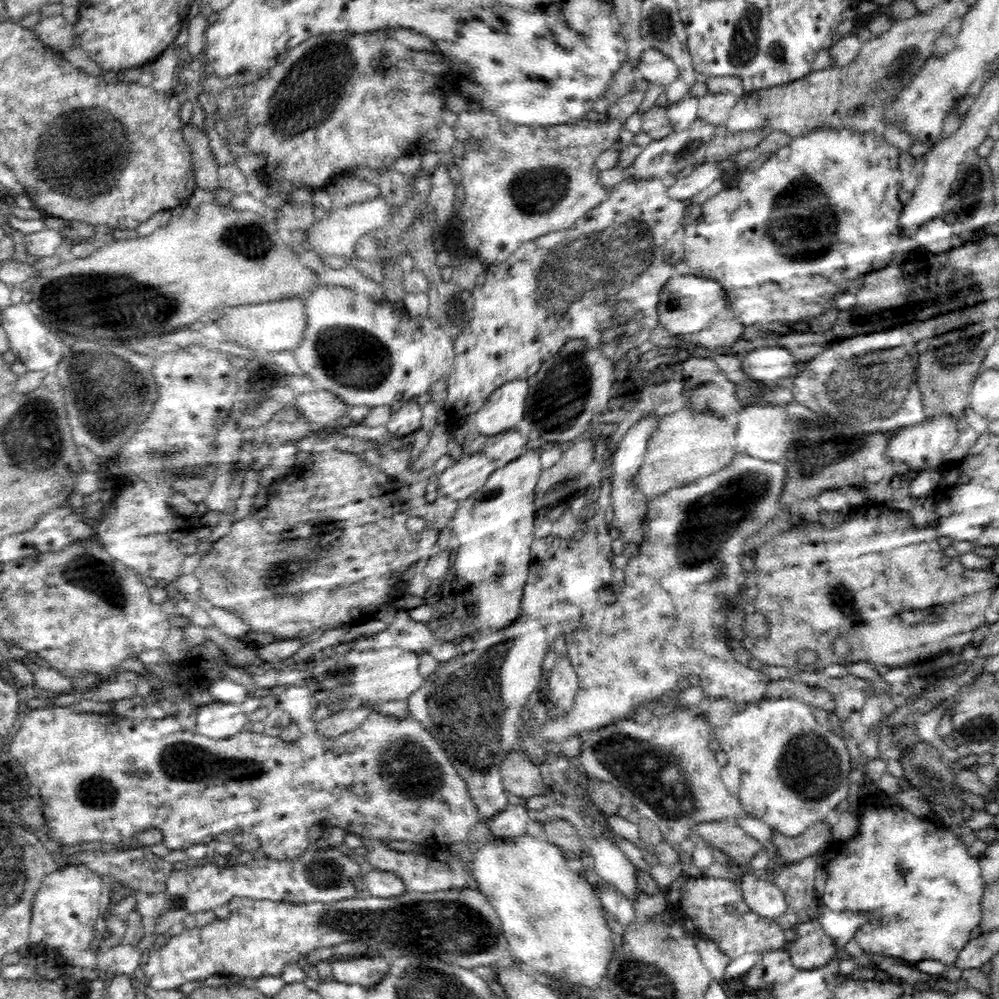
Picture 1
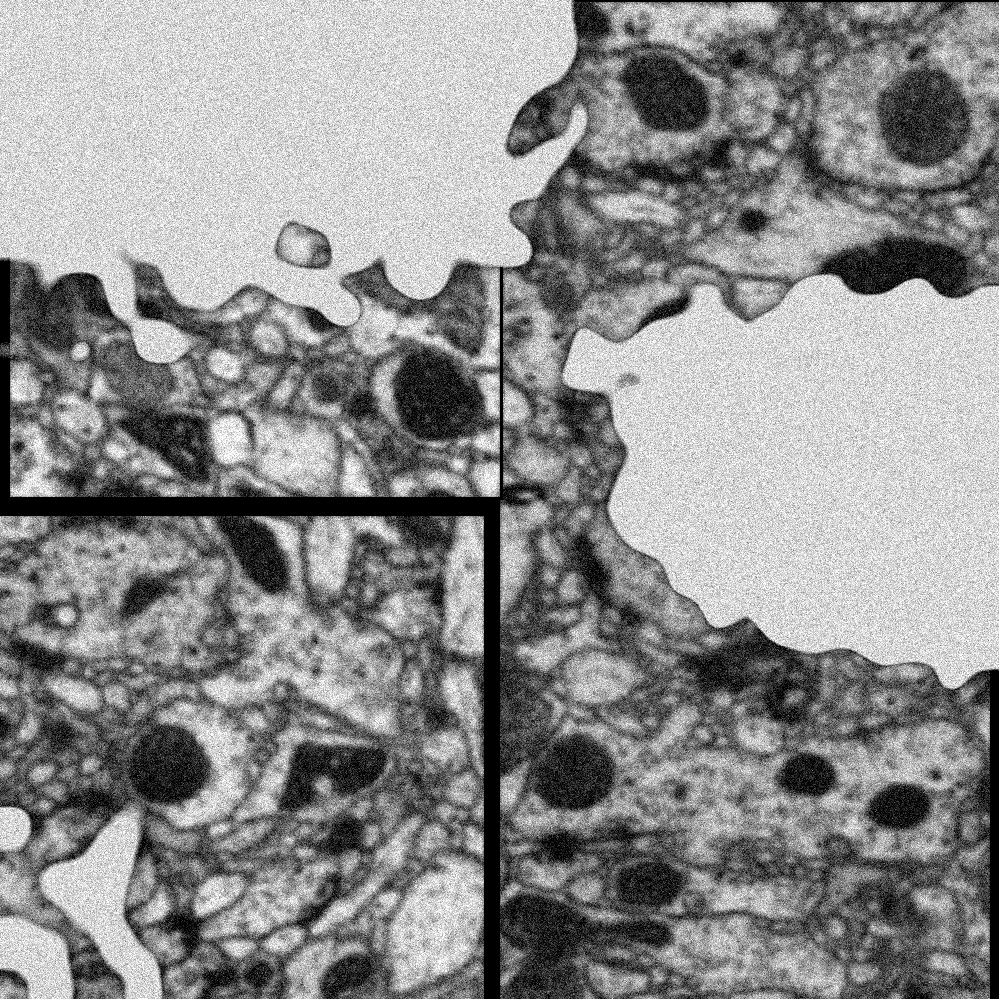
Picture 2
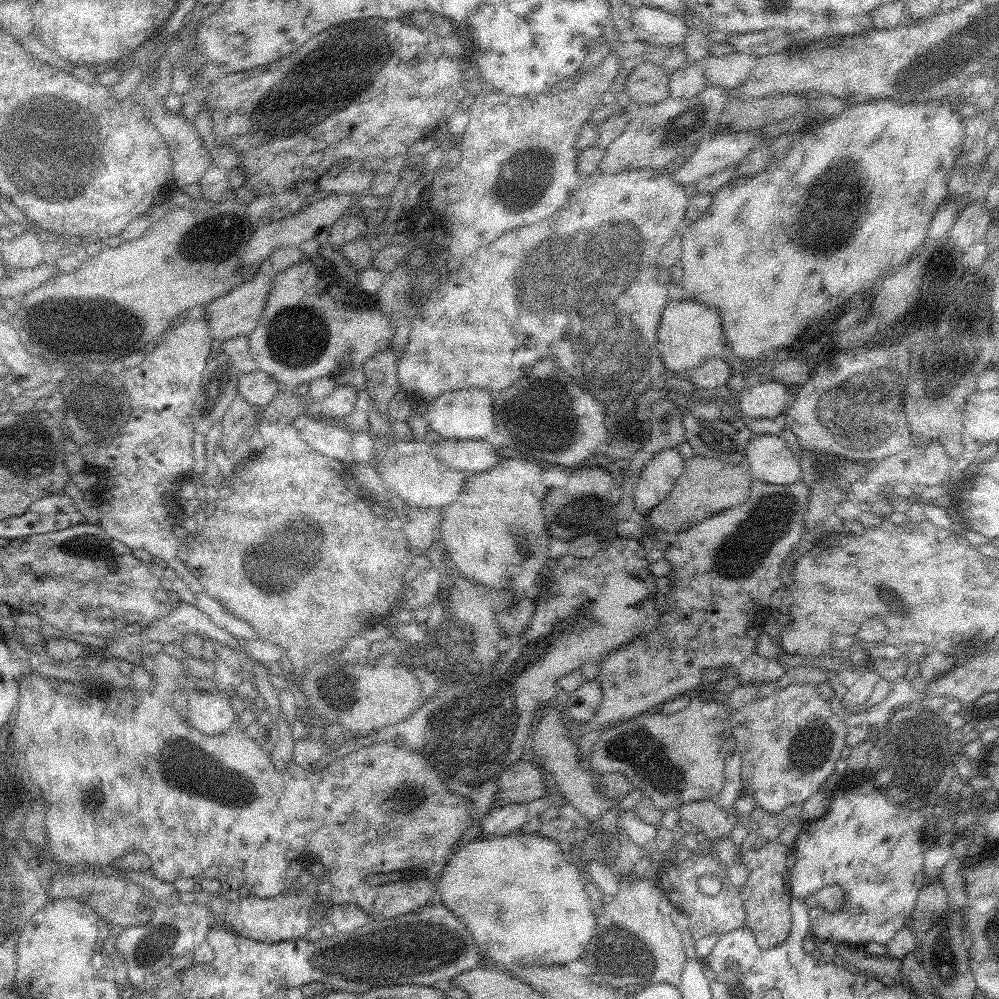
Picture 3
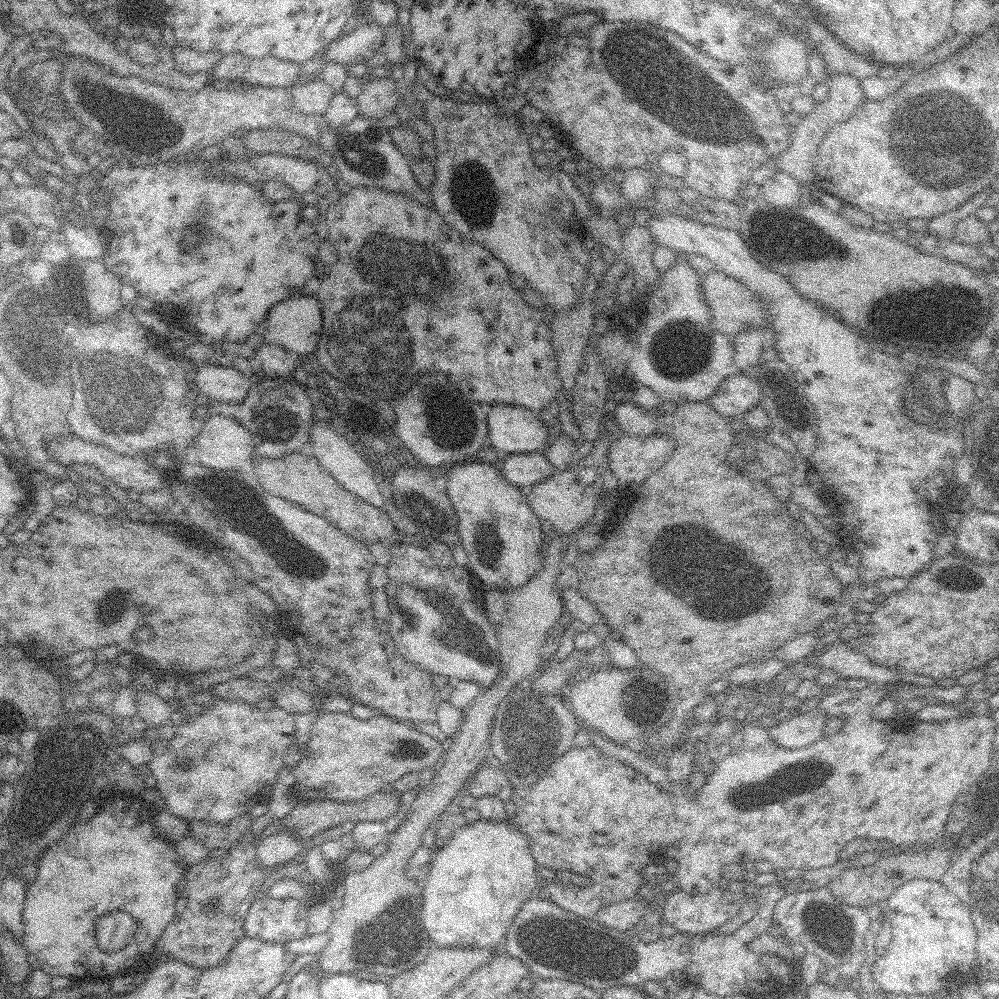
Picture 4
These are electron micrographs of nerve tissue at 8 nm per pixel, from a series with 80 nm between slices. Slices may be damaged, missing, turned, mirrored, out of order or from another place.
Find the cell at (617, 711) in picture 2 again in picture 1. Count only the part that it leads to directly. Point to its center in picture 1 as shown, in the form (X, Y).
(336, 724)

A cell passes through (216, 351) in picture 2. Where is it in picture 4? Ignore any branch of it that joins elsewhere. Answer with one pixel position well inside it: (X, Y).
(222, 385)

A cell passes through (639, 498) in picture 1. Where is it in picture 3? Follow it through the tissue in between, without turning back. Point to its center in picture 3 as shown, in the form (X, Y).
(659, 476)

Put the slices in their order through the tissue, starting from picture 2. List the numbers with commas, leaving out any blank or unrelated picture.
2, 1, 3, 4

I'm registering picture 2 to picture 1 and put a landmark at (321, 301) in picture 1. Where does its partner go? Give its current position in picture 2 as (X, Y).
(703, 275)

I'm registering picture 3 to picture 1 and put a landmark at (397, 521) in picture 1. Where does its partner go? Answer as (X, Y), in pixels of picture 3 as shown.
(365, 512)

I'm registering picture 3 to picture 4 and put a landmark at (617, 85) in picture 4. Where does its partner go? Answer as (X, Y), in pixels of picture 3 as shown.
(379, 79)

